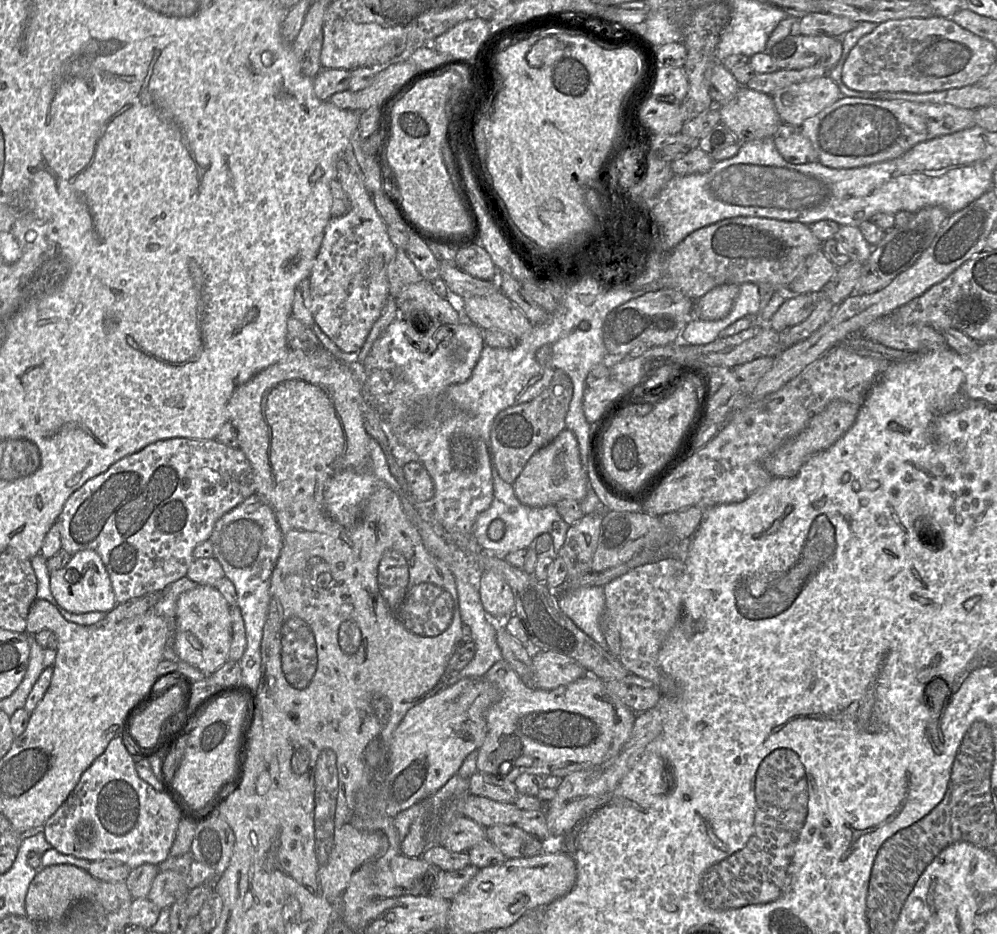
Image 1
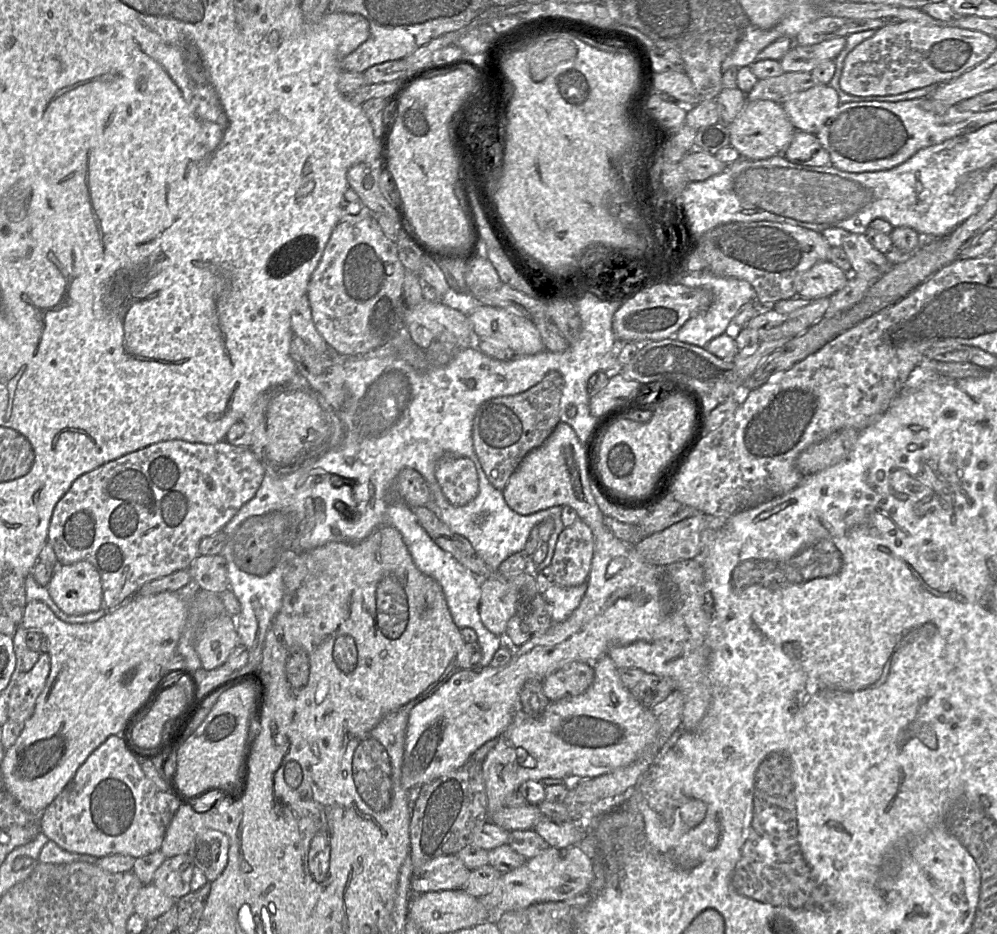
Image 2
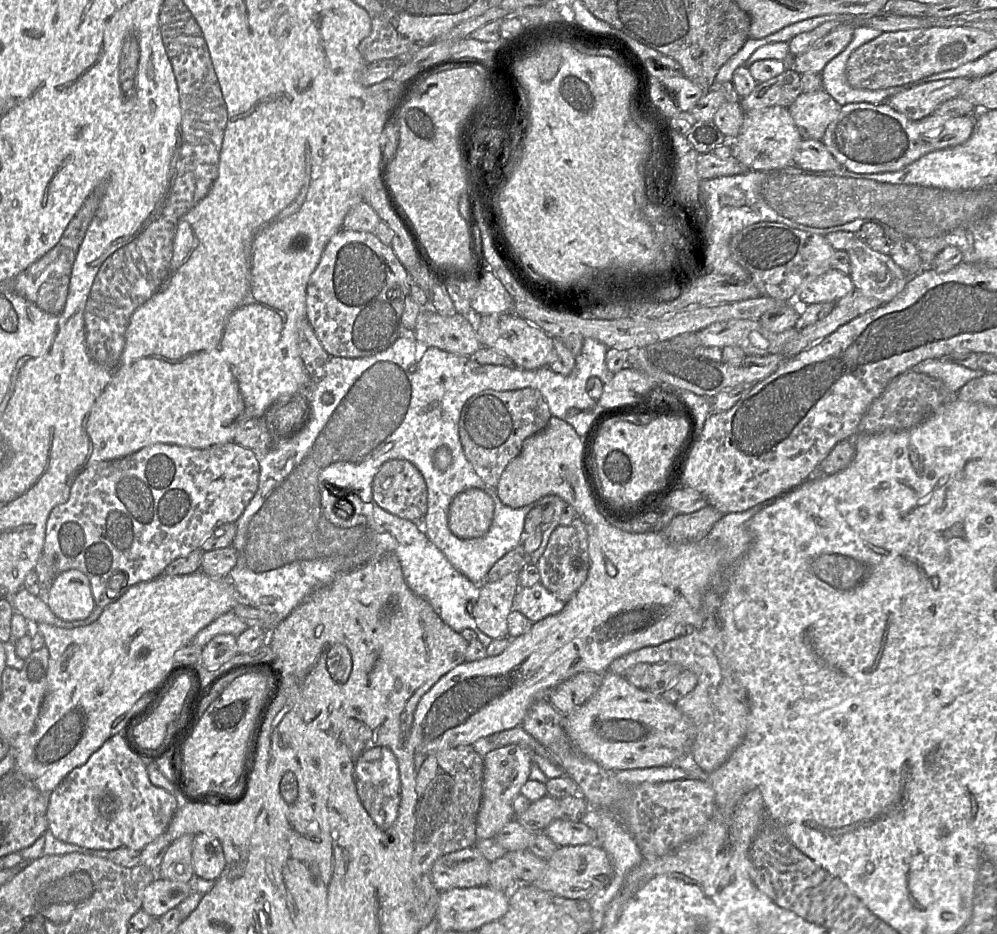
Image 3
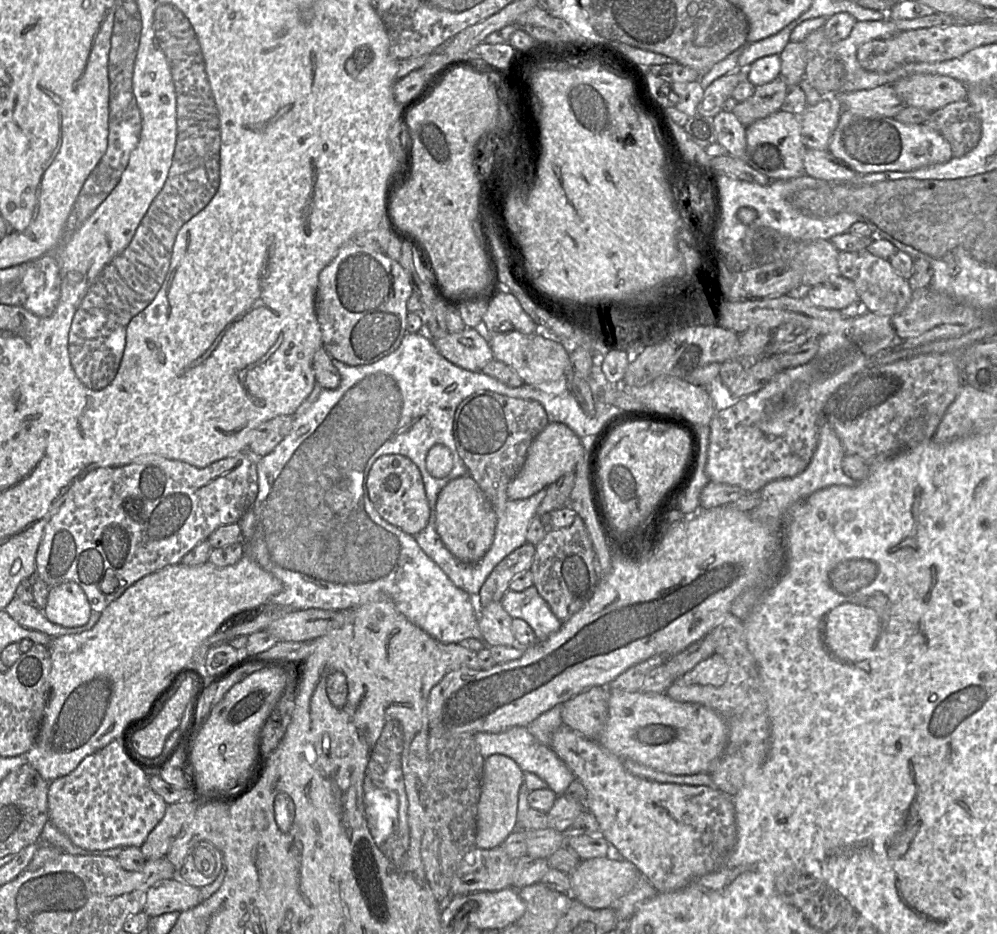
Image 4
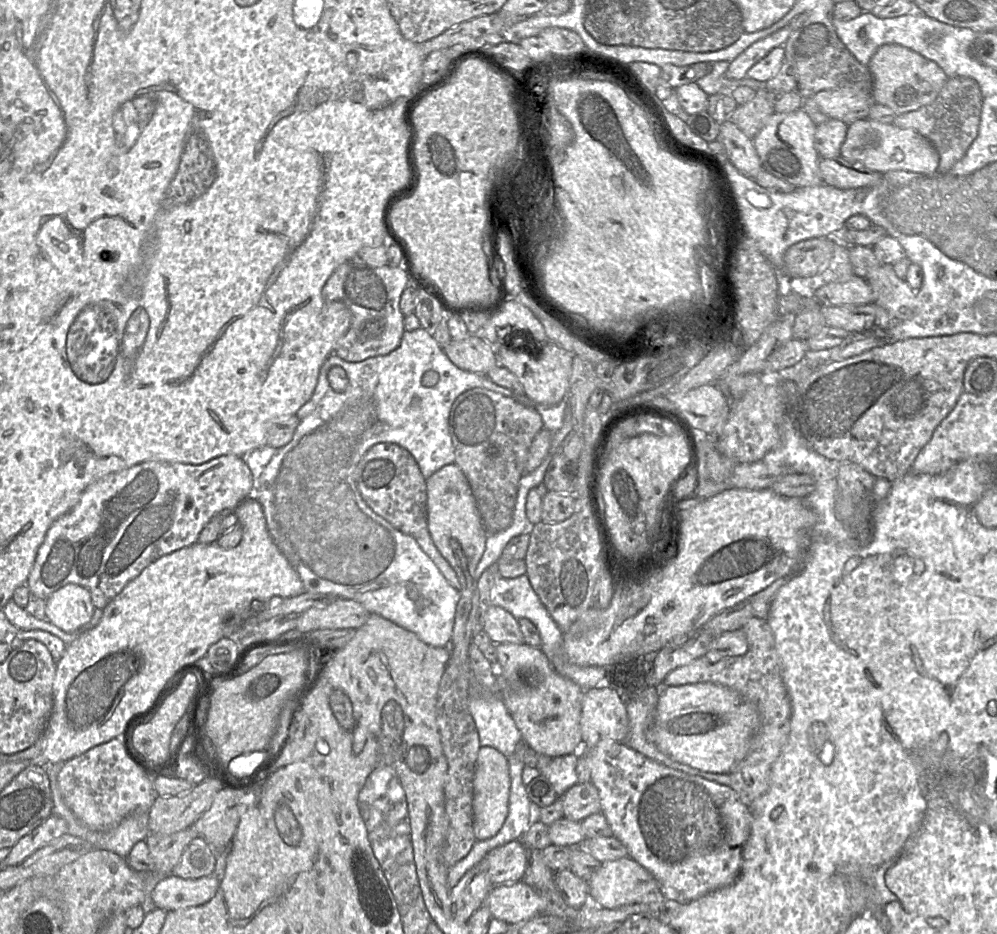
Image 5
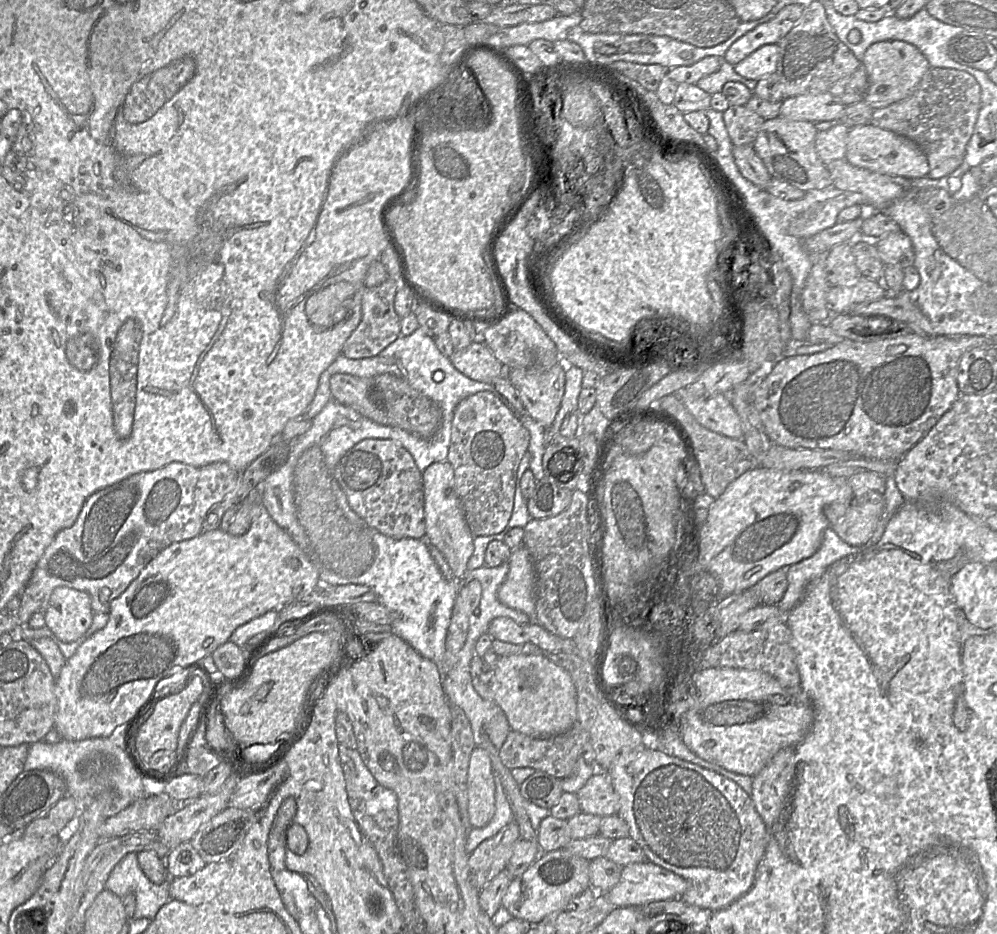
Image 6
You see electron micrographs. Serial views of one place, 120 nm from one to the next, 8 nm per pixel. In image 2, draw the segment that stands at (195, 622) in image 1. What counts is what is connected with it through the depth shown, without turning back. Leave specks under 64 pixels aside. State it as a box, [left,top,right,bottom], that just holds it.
[195,615,237,670]

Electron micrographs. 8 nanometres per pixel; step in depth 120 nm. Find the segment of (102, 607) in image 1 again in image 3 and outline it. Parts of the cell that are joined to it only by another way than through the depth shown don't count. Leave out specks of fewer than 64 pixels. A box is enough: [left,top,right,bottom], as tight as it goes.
[45,569,96,621]

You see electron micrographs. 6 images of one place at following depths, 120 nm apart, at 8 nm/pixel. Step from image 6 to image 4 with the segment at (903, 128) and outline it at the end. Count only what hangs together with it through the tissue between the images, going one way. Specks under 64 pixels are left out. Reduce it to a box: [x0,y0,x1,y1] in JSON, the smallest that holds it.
[924,99,981,157]

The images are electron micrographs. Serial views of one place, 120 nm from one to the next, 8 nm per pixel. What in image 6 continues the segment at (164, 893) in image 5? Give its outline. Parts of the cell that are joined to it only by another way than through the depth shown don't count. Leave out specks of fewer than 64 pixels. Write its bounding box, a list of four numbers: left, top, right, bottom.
[171,860,231,905]

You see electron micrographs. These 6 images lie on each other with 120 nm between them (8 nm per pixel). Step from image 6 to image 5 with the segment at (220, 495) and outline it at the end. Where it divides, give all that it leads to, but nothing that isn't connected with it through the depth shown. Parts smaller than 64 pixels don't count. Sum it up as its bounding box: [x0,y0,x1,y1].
[25,454,254,610]

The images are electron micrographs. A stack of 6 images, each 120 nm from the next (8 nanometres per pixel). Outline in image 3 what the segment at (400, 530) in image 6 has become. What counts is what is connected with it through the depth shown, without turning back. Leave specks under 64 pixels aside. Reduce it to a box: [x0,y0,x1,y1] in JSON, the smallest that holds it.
[372,460,427,522]

